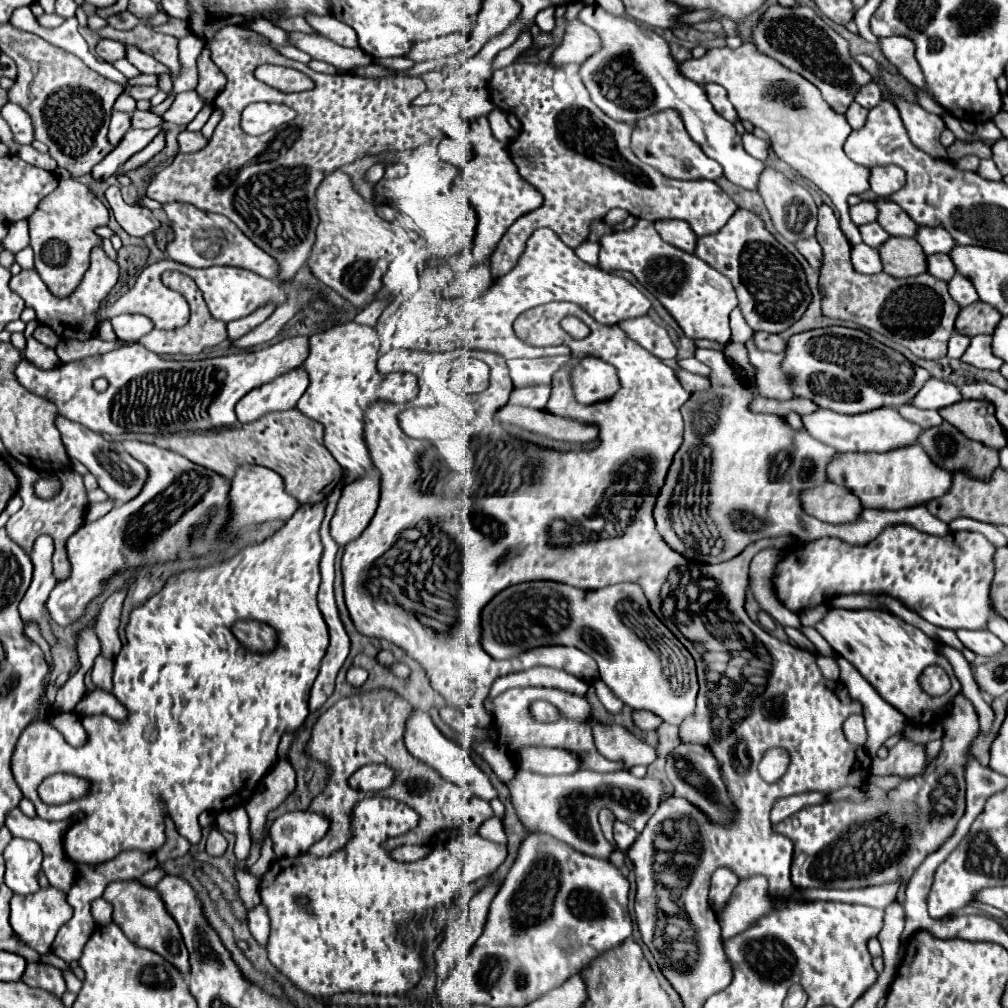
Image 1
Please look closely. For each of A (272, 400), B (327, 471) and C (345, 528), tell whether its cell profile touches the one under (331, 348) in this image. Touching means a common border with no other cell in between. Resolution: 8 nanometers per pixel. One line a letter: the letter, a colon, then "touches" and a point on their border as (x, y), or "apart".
A: touches (307, 386)
B: touches (324, 443)
C: touches (354, 481)

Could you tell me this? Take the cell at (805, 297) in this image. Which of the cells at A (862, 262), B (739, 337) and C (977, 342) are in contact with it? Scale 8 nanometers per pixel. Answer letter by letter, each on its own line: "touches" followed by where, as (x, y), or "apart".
A: apart
B: touches (745, 318)
C: apart

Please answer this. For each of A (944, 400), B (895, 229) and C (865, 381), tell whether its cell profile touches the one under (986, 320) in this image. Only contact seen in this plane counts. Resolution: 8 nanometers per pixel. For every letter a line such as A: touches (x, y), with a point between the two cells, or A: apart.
A: apart
B: apart
C: apart

